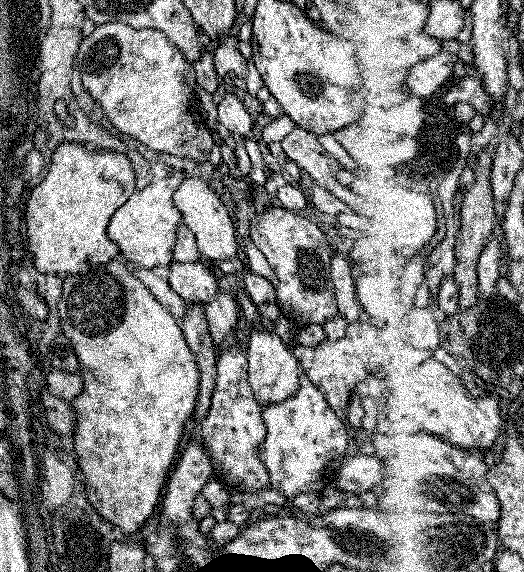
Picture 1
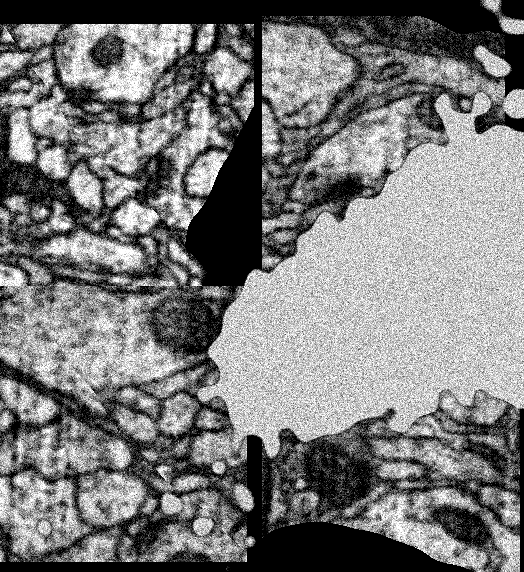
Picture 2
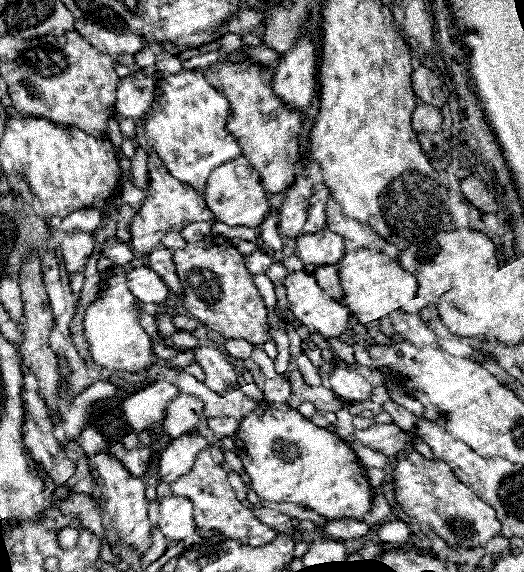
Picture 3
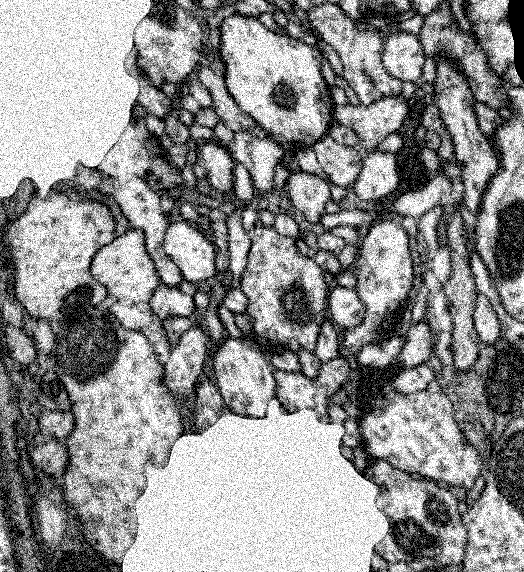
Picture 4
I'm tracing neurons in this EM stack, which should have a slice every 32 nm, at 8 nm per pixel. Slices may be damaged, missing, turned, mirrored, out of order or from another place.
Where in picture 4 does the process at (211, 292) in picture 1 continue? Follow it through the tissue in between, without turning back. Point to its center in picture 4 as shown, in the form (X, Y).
(169, 303)

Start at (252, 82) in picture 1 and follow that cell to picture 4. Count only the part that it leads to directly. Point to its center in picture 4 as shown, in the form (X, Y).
(224, 135)

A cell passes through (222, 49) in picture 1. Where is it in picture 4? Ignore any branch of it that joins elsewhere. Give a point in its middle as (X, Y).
(194, 95)

